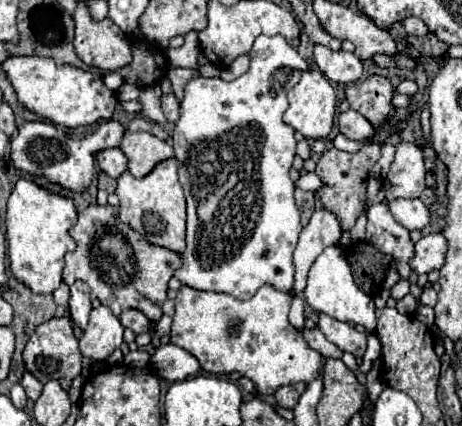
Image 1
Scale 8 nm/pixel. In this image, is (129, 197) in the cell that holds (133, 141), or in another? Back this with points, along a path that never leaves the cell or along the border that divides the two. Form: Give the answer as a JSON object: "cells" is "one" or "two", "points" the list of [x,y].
{"cells":"two","points":[[128,171],[133,179],[140,179],[149,174],[156,164],[174,157]]}

